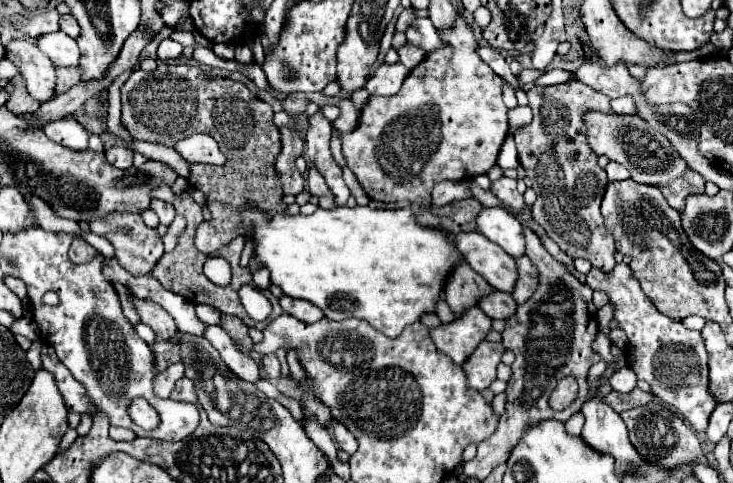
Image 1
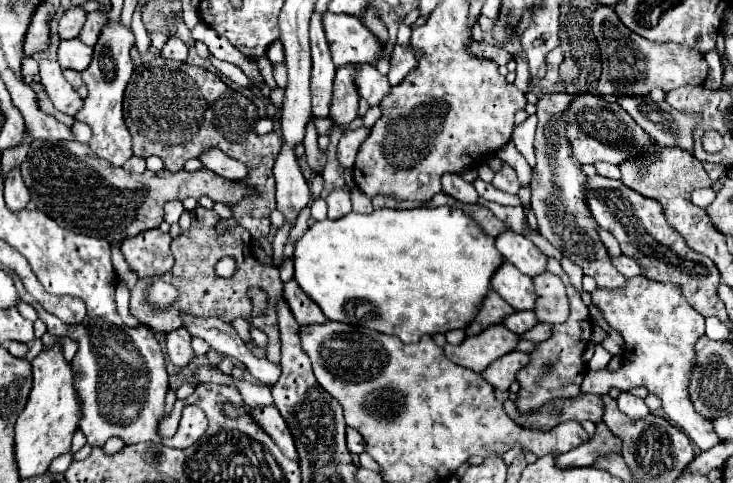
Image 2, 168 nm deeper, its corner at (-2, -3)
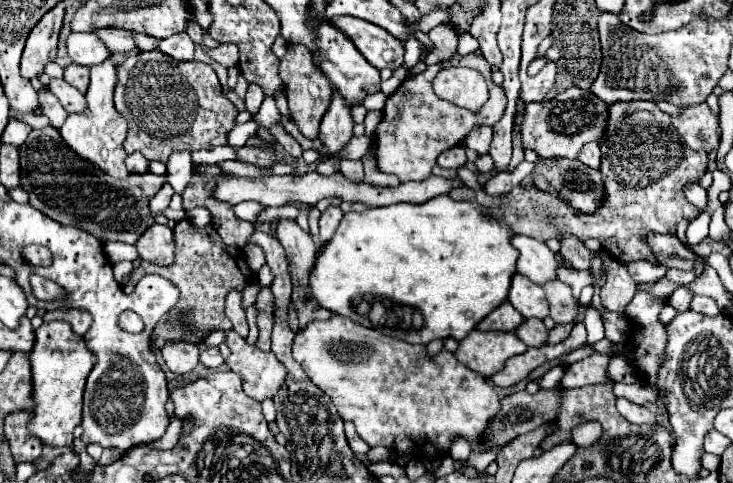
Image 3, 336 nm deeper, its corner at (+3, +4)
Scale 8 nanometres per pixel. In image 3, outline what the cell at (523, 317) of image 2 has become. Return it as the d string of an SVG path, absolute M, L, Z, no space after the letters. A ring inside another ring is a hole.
M525 319L515 335L529 347L543 347L547 343L547 327L539 319Z

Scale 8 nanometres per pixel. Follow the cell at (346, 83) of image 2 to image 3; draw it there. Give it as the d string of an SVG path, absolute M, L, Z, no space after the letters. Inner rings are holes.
M335 93L329 111L325 113L323 121L321 121L321 129L319 129L319 139L323 143L323 151L321 157L331 157L335 153L339 153L353 137L353 119L351 119L351 111L345 105L345 101Z

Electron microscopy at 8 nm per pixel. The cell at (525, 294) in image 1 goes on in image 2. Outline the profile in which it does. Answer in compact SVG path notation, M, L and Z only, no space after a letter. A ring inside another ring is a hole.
M546 270L544 274L538 274L534 278L534 288L536 294L540 294L536 298L534 308L536 318L540 322L552 322L552 324L564 322L568 318L568 298L562 280Z

